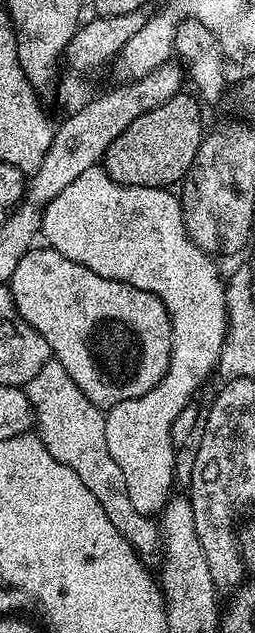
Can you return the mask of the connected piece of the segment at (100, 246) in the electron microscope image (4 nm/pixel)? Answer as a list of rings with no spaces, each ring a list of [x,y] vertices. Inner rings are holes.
[[[102,166],[85,170],[85,174],[81,174],[81,178],[69,182],[69,186],[65,186],[65,190],[61,190],[61,194],[57,194],[57,198],[53,198],[47,204],[46,208],[43,209],[41,236],[42,239],[47,239],[46,243],[54,248],[56,252],[65,254],[65,258],[93,270],[93,274],[101,274],[101,278],[120,280],[129,286],[137,286],[137,290],[151,292],[162,302],[168,316],[171,318],[171,361],[167,367],[167,373],[161,378],[161,382],[157,382],[157,386],[153,386],[153,390],[149,394],[141,394],[141,398],[122,400],[117,406],[108,408],[105,412],[107,418],[105,422],[105,442],[109,446],[109,454],[113,458],[113,462],[117,462],[117,466],[121,466],[121,474],[125,474],[125,490],[129,490],[129,502],[133,502],[133,506],[141,514],[152,518],[158,517],[162,513],[163,507],[167,505],[167,501],[171,499],[173,495],[171,487],[175,484],[175,452],[177,452],[177,445],[175,445],[171,437],[171,424],[177,420],[177,414],[181,414],[181,410],[192,403],[191,395],[198,390],[199,384],[205,383],[210,378],[211,372],[213,376],[213,373],[219,367],[221,350],[227,337],[227,289],[224,277],[222,275],[219,277],[219,268],[214,264],[216,261],[191,240],[190,234],[187,233],[183,203],[174,191],[165,188],[142,188],[141,186],[118,184]]]

